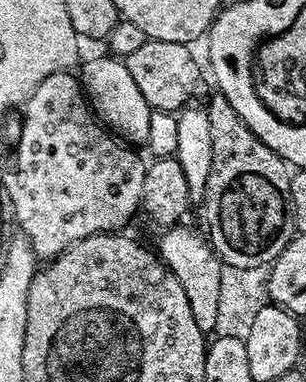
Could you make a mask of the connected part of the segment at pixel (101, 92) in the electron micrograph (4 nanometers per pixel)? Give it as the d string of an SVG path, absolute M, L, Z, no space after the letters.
M114 55L107 57L91 57L82 62L83 70L78 70L77 76L87 97L91 112L114 136L135 147L146 146L149 139L149 119L153 110L145 103L145 95L141 95L133 75L129 75L126 60Z

